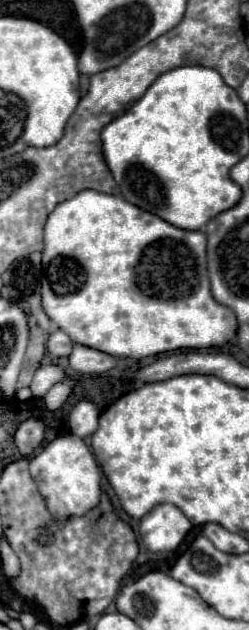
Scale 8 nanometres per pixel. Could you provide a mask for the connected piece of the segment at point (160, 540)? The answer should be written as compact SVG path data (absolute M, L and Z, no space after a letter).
M171 503L155 505L139 521L139 537L149 551L175 551L189 529L191 521Z

